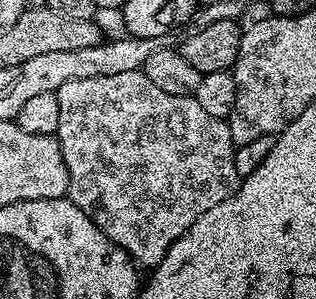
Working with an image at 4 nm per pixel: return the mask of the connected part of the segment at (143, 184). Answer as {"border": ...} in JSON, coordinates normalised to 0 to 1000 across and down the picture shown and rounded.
{"border":[[[446,231],[313,264],[225,264],[180,298],[177,318],[187,425],[174,455],[199,505],[199,545],[212,545],[212,656],[437,890],[494,893],[541,813],[576,793],[642,706],[668,706],[680,679],[706,679],[750,635],[744,488],[722,401],[642,371],[620,321],[528,318]]]}

